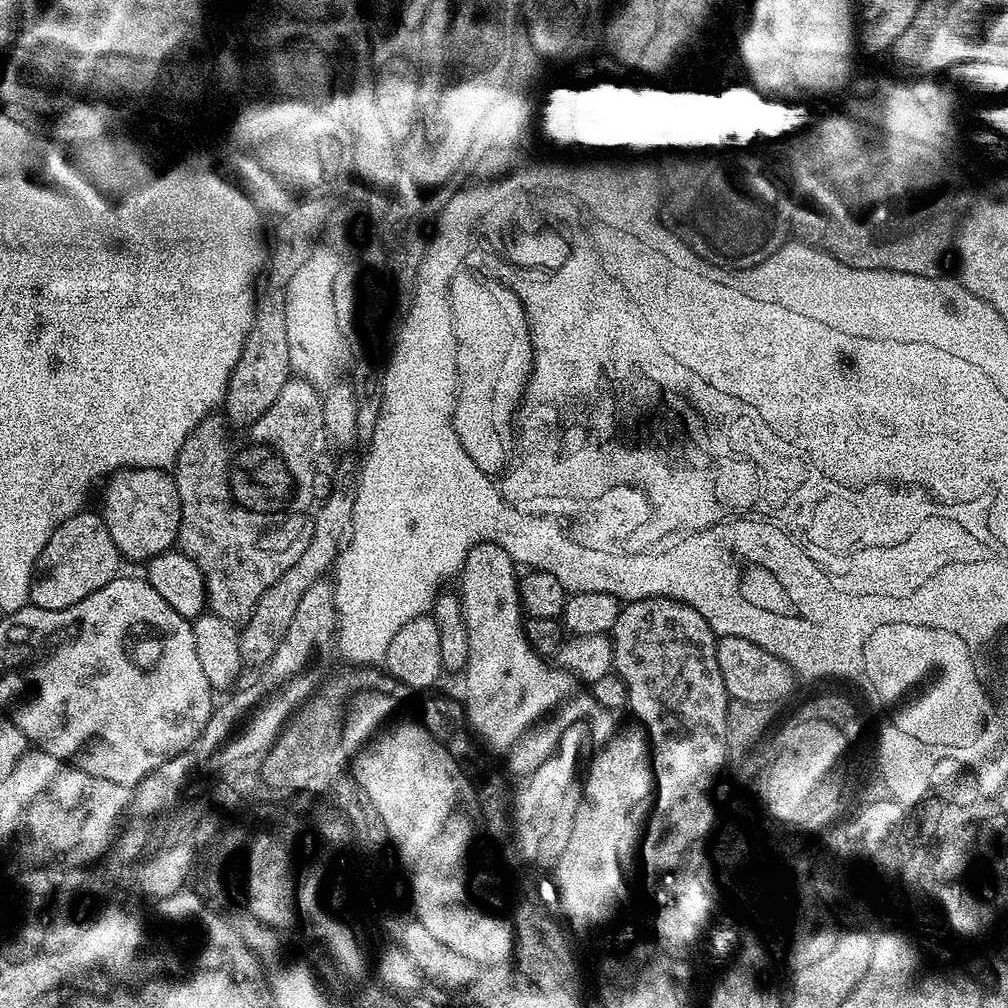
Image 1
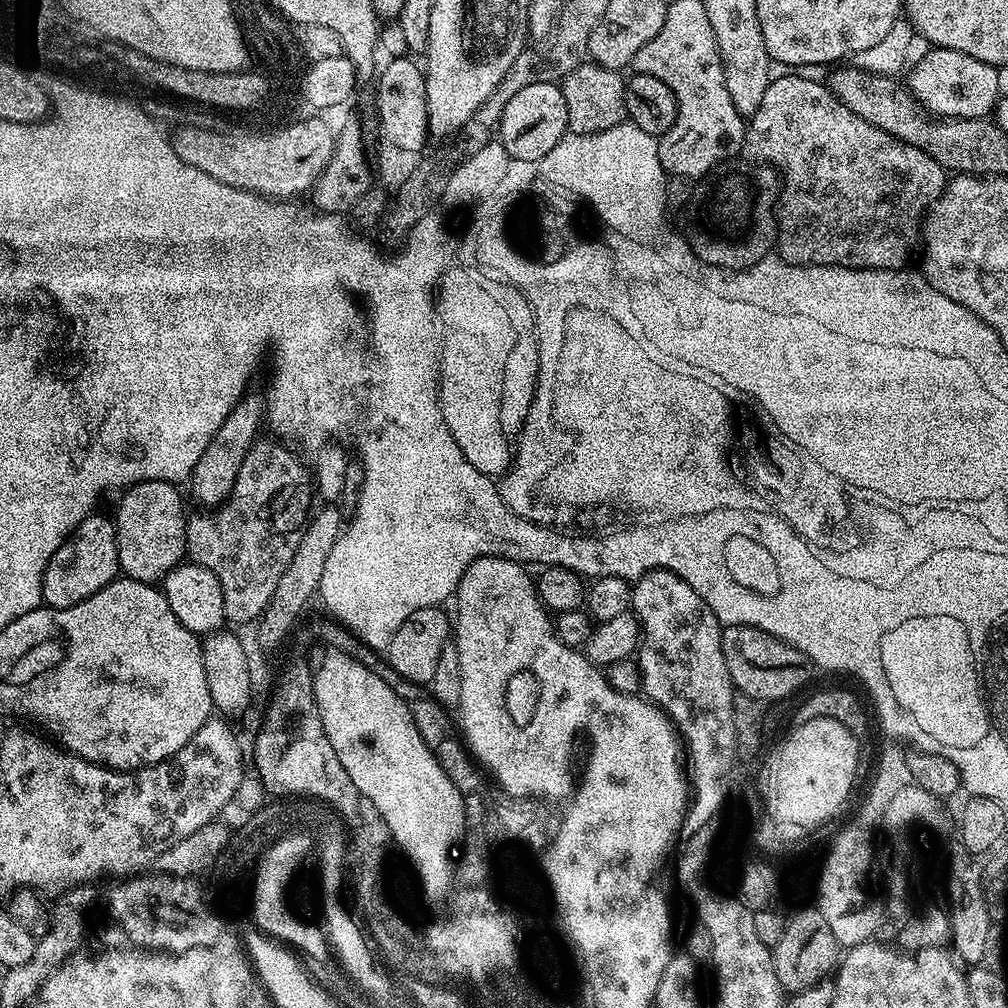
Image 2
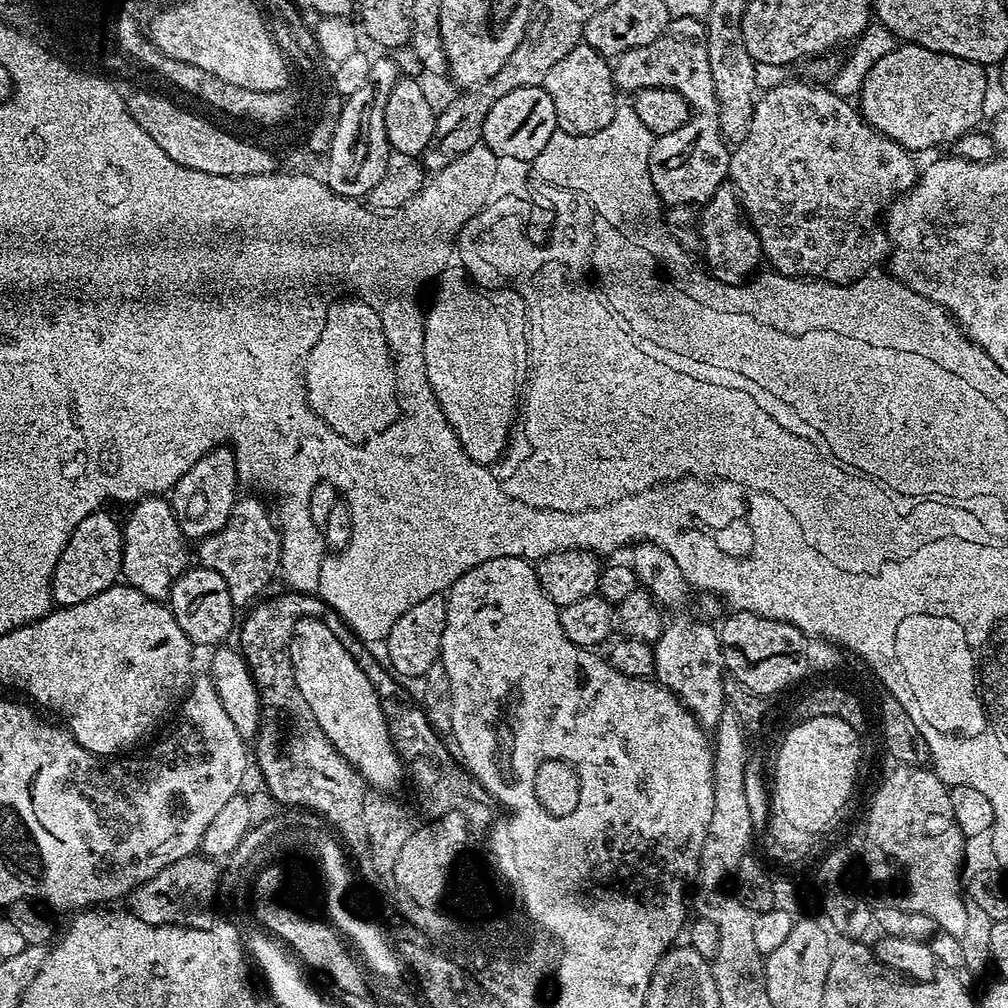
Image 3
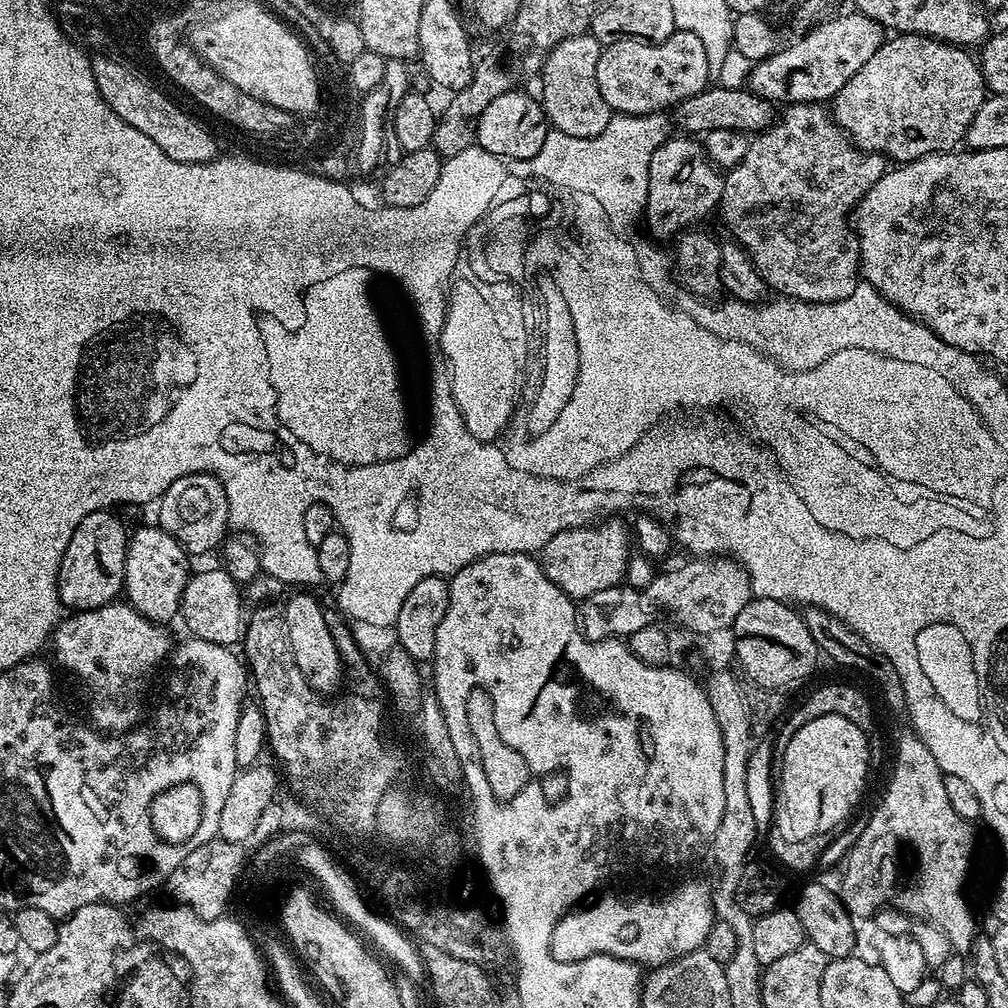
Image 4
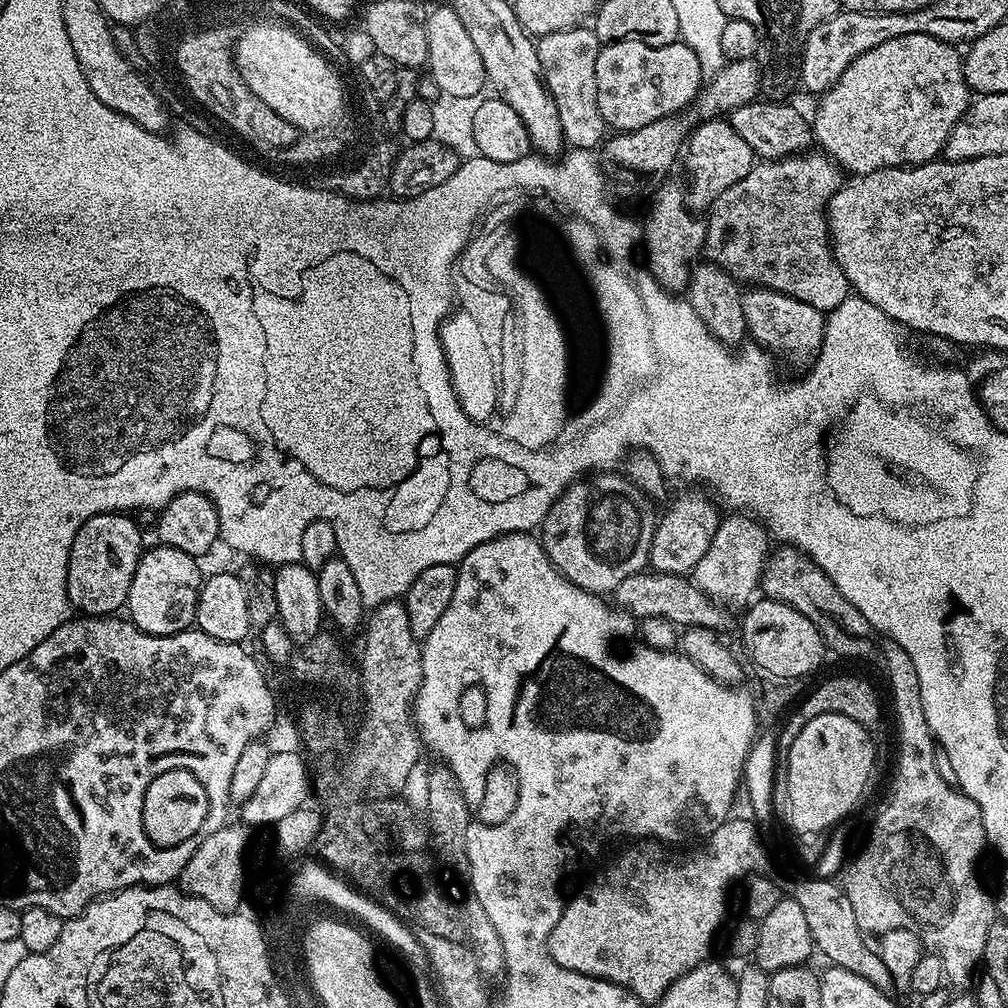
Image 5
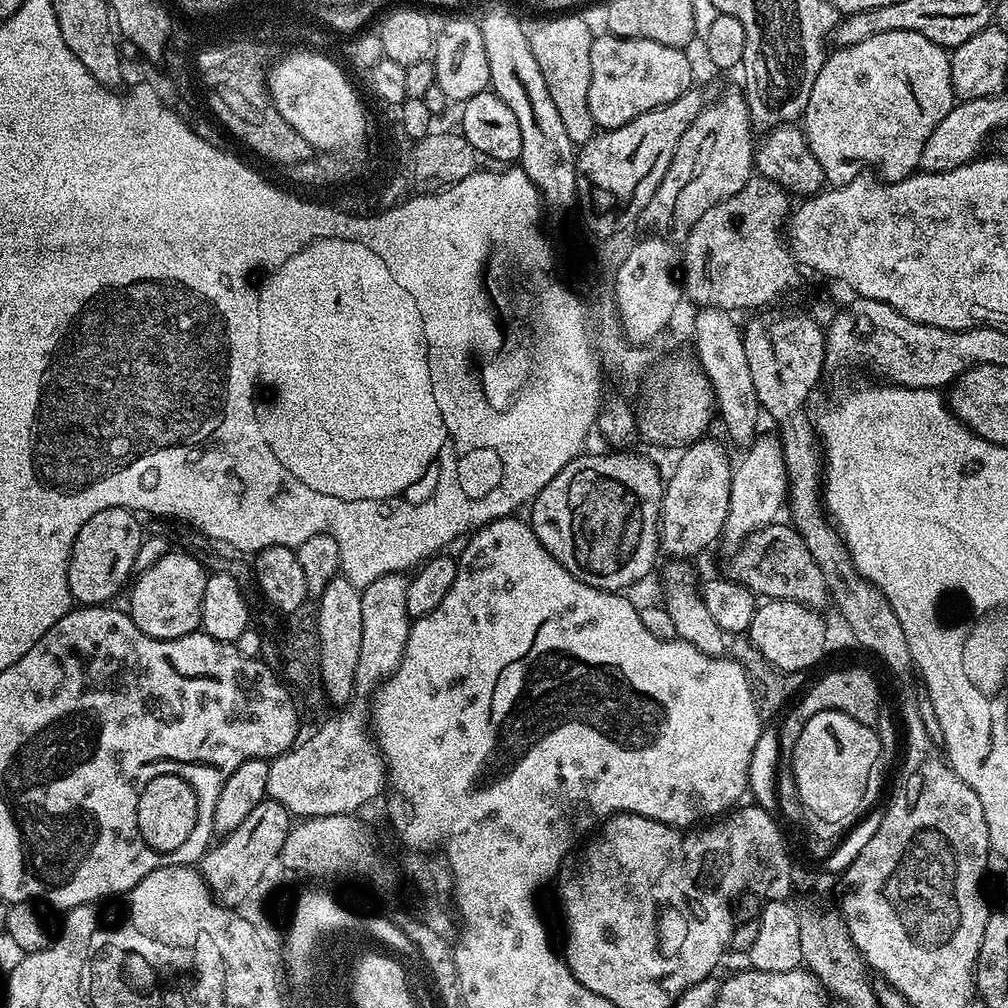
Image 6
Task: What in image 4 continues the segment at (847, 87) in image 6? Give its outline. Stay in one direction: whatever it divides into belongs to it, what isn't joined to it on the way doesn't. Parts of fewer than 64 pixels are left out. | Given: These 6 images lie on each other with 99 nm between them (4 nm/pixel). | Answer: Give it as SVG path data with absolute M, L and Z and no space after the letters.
M896 34L885 39L883 46L842 86L842 90L831 101L830 115L853 144L868 152L879 152L892 162L917 160L926 154L950 152L968 135L970 122L978 114L978 106L986 98L984 75L975 55L967 47L945 44L930 36Z

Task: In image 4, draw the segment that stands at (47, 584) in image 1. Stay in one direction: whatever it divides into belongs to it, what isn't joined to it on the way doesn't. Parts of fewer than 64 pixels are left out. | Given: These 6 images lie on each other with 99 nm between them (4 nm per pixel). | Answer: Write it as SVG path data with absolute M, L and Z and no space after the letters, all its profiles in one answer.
M108 510L86 514L86 518L78 522L70 546L66 546L58 574L60 603L65 609L89 612L113 603L123 593L130 536L127 531L124 533L119 518L112 514Z

